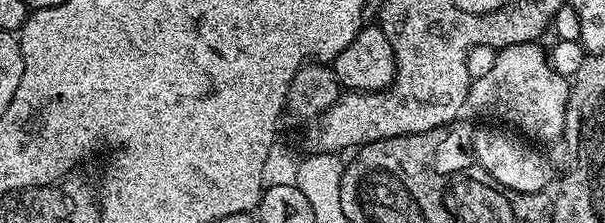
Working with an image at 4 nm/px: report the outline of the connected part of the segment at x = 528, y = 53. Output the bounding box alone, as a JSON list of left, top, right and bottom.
[468,43,570,142]

